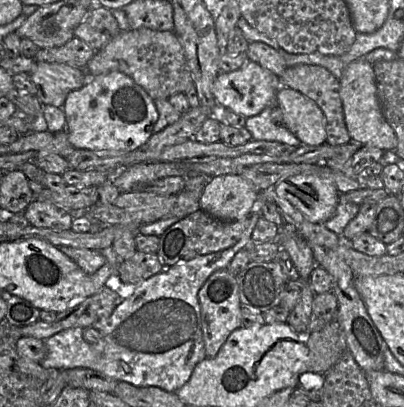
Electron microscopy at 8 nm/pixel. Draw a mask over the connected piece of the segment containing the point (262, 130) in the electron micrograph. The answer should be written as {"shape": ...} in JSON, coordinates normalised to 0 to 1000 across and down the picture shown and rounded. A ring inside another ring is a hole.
{"shape":[[[661,263],[644,280],[609,290],[606,312],[621,327],[624,342],[681,346],[723,359],[745,356],[748,349],[705,310],[676,302],[671,275],[671,263]]]}

